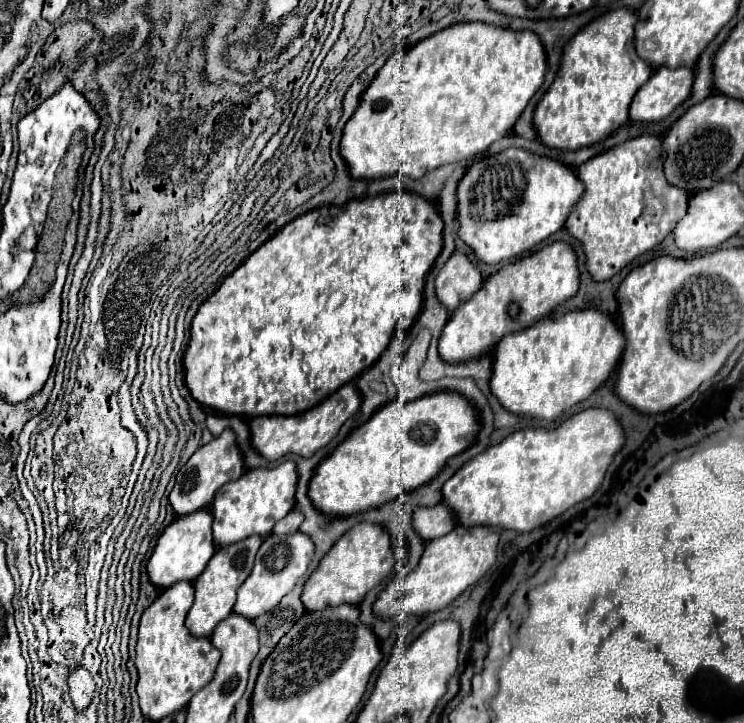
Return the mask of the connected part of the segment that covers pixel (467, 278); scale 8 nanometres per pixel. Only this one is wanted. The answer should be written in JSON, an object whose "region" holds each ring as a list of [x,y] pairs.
{"region":[[[451,254],[435,278],[437,300],[449,310],[457,310],[459,304],[467,302],[483,284],[479,270],[469,262],[465,254]]]}

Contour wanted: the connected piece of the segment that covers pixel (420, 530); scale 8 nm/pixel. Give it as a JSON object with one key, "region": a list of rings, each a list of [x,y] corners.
{"region":[[[445,504],[417,508],[413,512],[413,530],[421,540],[431,542],[433,538],[441,538],[455,528],[455,516]]]}

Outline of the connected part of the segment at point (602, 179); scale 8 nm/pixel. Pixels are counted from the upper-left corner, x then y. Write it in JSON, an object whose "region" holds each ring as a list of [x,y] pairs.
{"region":[[[643,134],[611,150],[605,150],[603,154],[593,156],[591,160],[587,160],[577,168],[577,176],[585,186],[585,194],[569,214],[565,228],[573,238],[577,238],[583,244],[585,264],[595,282],[609,280],[631,260],[635,260],[647,250],[653,250],[667,234],[673,232],[677,222],[685,216],[687,200],[689,200],[687,192],[669,186],[669,182],[663,176],[663,160],[665,160],[665,150],[661,146],[661,138]]]}

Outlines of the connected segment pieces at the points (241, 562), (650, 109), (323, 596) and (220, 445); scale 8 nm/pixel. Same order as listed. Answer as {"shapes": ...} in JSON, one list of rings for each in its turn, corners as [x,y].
{"shapes":[[[[245,538],[245,542],[235,542],[233,546],[221,546],[195,580],[195,602],[187,614],[187,628],[193,636],[205,636],[209,638],[213,628],[231,614],[233,604],[235,604],[235,594],[237,588],[245,582],[245,578],[253,570],[253,560],[255,554],[261,546],[263,538]]],[[[661,66],[653,70],[649,80],[635,94],[629,108],[629,118],[633,122],[663,120],[691,94],[693,80],[695,80],[693,70],[685,66],[679,68]]],[[[361,522],[347,530],[321,558],[315,572],[307,578],[301,594],[301,602],[307,610],[317,612],[341,604],[357,606],[365,594],[375,588],[383,578],[387,578],[397,564],[397,556],[393,552],[391,536],[377,524]]],[[[227,428],[219,438],[213,438],[209,444],[201,446],[189,458],[189,462],[179,468],[179,472],[175,476],[175,486],[169,494],[169,502],[179,516],[187,516],[187,514],[197,512],[201,508],[207,508],[213,502],[215,492],[223,484],[241,478],[243,470],[245,470],[245,466],[243,466],[243,458],[239,454],[239,448],[235,444],[235,432],[231,428]]]]}

